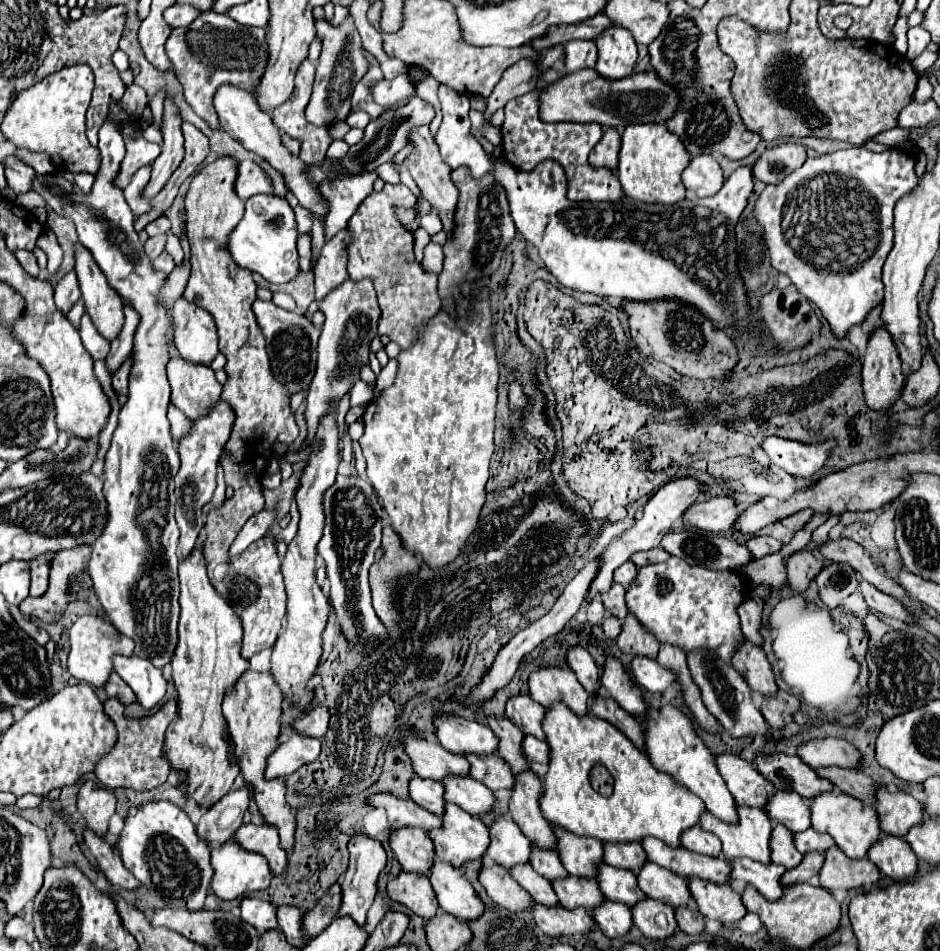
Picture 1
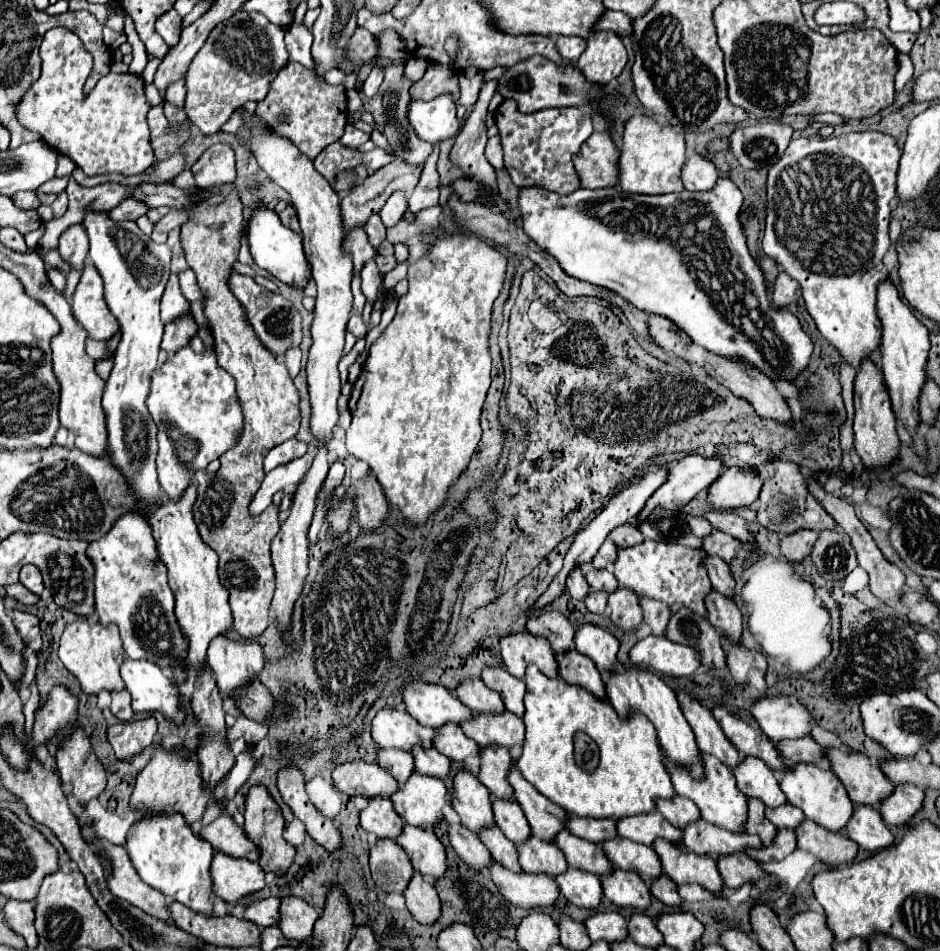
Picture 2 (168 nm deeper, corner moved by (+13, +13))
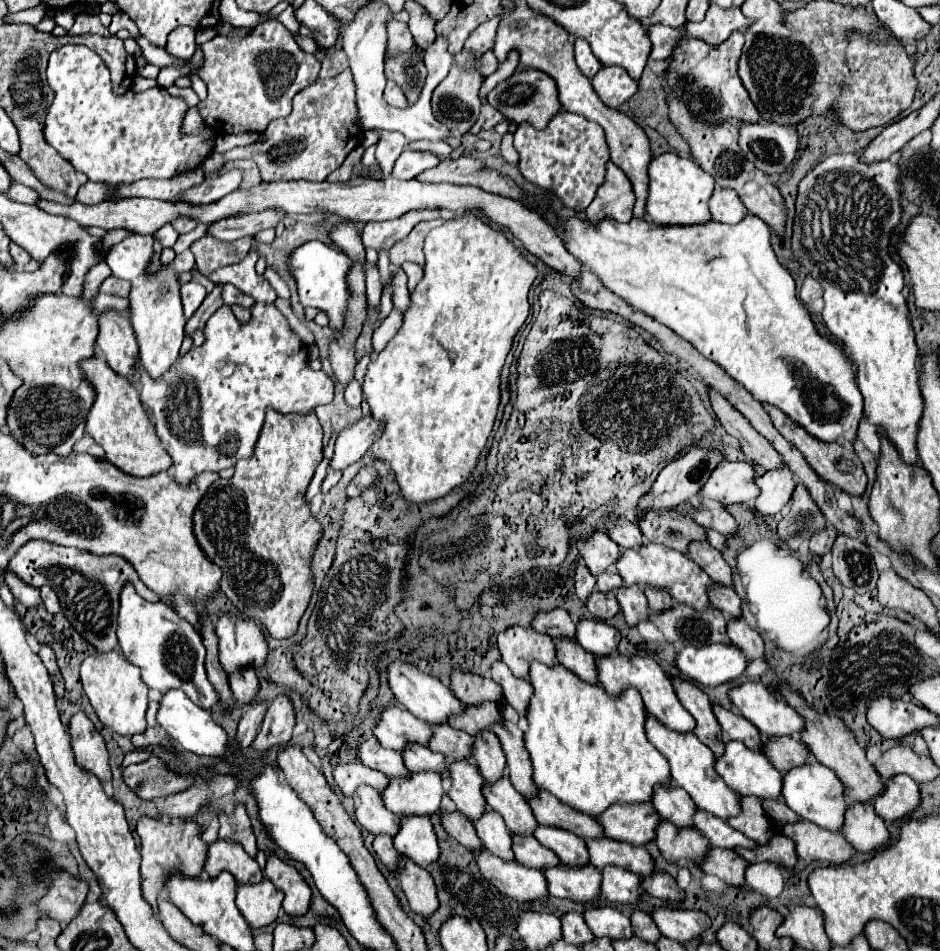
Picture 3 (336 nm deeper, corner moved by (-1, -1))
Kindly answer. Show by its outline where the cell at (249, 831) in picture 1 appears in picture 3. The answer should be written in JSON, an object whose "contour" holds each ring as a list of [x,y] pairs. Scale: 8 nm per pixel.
{"contour":[[[217,840],[209,846],[207,862],[203,870],[213,878],[217,878],[223,870],[231,872],[233,878],[241,884],[257,884],[261,882],[263,874],[261,868],[251,856],[237,848],[239,844],[227,844],[227,840]]]}

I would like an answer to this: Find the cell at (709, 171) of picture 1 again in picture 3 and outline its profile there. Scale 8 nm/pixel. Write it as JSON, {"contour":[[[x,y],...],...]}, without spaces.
{"contour":[[[719,186],[715,188],[709,200],[709,208],[711,208],[713,220],[723,222],[723,224],[739,224],[749,214],[743,202],[739,200],[739,196],[735,196],[735,192],[723,190]]]}

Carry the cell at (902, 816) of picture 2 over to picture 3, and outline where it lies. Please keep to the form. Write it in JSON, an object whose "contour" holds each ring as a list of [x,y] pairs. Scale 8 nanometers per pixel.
{"contour":[[[907,774],[883,780],[883,792],[873,798],[875,812],[889,824],[907,818],[921,802],[919,786]]]}

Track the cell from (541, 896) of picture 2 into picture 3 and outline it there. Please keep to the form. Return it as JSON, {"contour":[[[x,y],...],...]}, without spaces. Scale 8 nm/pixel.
{"contour":[[[485,848],[475,854],[475,860],[481,874],[517,902],[531,902],[549,894],[547,880],[543,880],[543,872],[537,868],[527,868],[515,860],[501,860]]]}

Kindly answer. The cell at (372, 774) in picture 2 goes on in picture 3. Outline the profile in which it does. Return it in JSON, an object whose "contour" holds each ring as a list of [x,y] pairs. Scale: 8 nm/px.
{"contour":[[[347,762],[347,764],[335,766],[333,778],[345,796],[351,796],[359,784],[369,784],[377,792],[381,792],[387,786],[387,776],[383,776],[383,772],[367,768],[359,762]]]}

